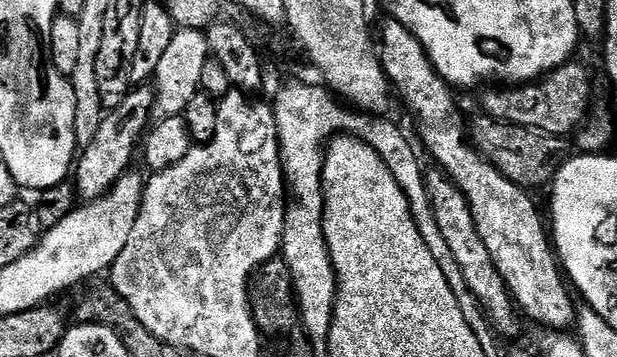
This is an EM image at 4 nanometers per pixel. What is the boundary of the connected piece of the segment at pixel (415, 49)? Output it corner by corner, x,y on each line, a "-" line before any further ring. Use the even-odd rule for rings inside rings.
389,17
381,27
381,37
379,33
379,58
382,69
386,77
392,84
392,90
405,98
405,103
417,114
417,119
421,122
421,139
425,142
425,147
437,158
436,166
444,171
457,188
469,199
471,213
475,217
475,225
479,229
479,237
483,237
483,245
487,245
503,281
509,286
514,303
526,316
529,315
537,323
543,323
549,327
547,329
569,329
574,326
578,308
573,307
573,299
569,296
571,292
570,284
563,274
563,268
555,254
554,244
551,242
550,232
541,224
541,215
537,212
537,207
533,204
533,199
528,190
519,185
515,185
495,165
491,165
477,152
477,148
466,142
467,123
457,112
457,99
454,88
435,69
435,65
429,60
429,55
425,52
425,46
403,25
399,20

